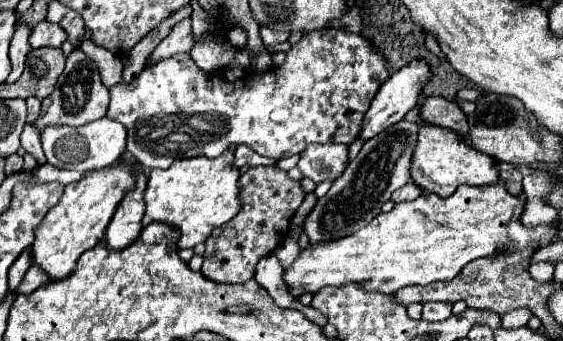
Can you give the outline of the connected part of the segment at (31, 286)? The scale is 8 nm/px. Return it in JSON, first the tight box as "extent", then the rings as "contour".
{"extent":[16,265,48,295],"contour":[[[32,265],[26,271],[24,279],[20,281],[20,285],[16,289],[16,295],[30,295],[32,291],[36,291],[38,287],[42,287],[46,283],[48,283],[48,273],[44,269],[40,269],[40,265]]]}

